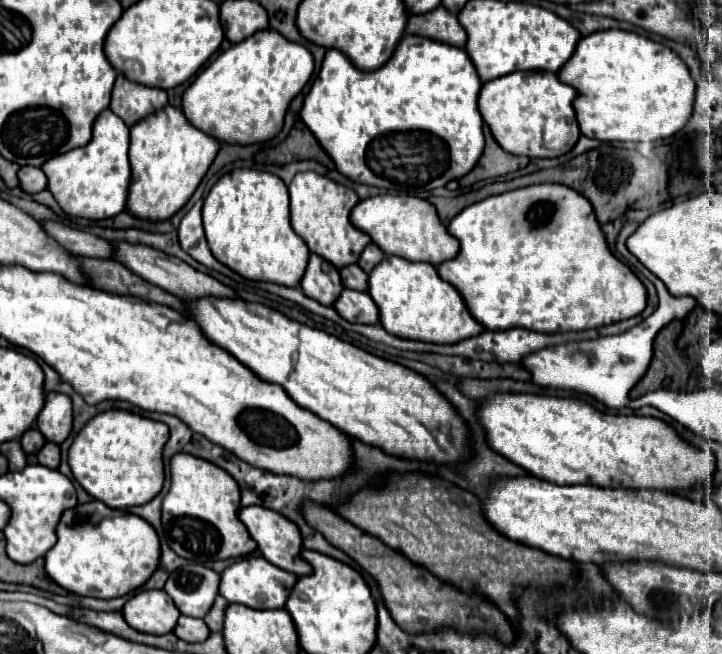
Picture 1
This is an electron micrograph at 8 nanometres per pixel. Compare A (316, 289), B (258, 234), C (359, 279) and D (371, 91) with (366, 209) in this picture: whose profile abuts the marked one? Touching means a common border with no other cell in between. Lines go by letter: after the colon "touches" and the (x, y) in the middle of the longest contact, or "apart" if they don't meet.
A: apart
B: apart
C: apart
D: touches (405, 193)

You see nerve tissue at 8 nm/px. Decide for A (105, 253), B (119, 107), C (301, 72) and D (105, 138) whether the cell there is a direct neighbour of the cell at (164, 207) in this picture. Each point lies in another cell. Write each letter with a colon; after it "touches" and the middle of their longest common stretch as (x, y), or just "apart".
A: apart
B: touches (149, 115)
C: touches (196, 127)
D: touches (131, 169)

